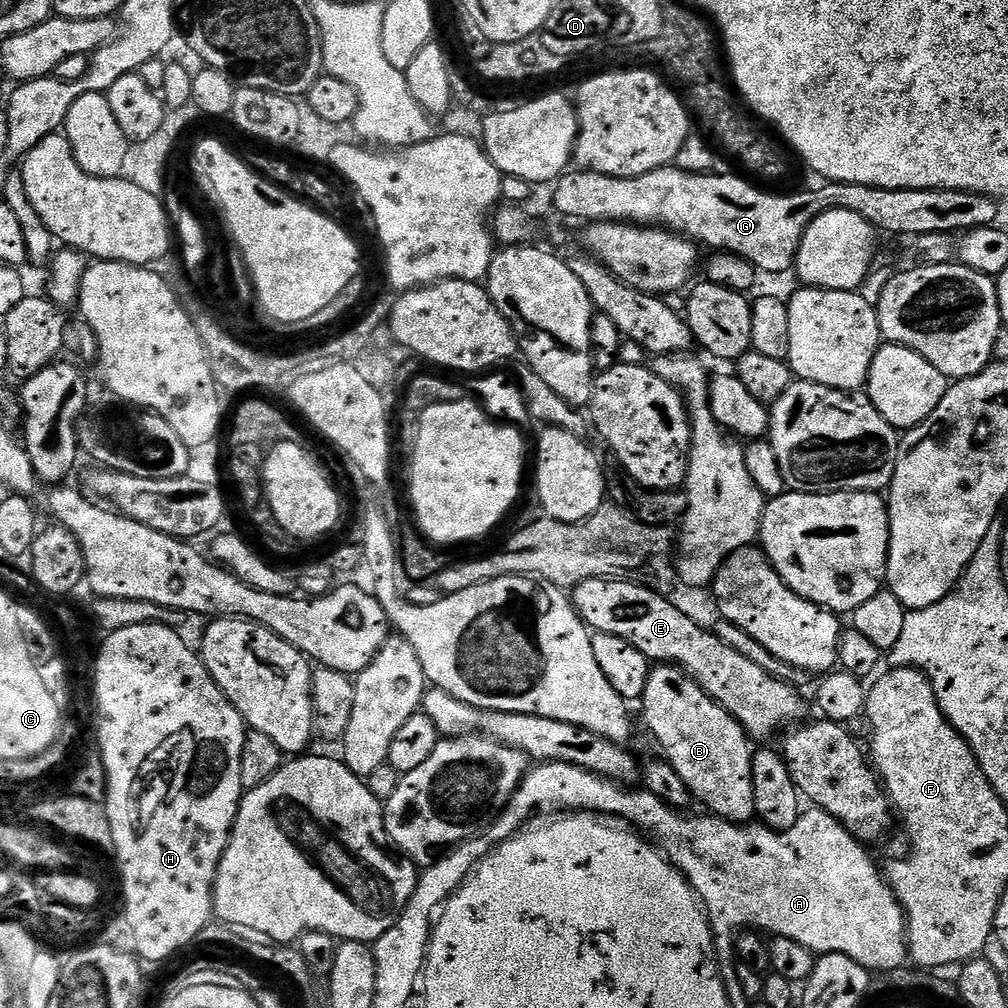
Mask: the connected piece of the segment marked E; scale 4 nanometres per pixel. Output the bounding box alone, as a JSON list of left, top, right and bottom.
[570,580,805,741]

